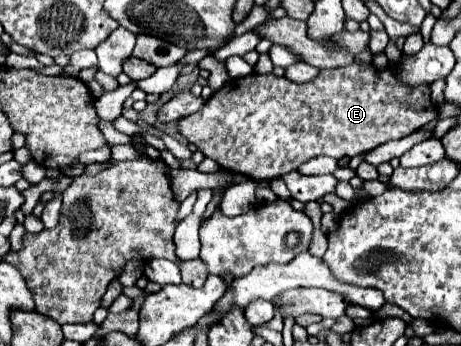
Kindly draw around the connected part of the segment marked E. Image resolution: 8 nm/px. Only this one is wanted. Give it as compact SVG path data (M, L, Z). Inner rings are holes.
M351 63L349 67L339 69L325 69L315 81L303 85L293 83L287 77L251 73L247 77L227 81L211 95L211 99L205 101L197 113L183 117L179 129L189 143L197 145L205 157L217 161L223 169L243 173L257 181L271 181L297 169L313 157L355 157L357 153L371 151L389 139L401 139L421 129L425 123L437 117L437 107L431 103L429 93L429 85L407 87L395 81L391 67L377 73L373 65L359 63Z

